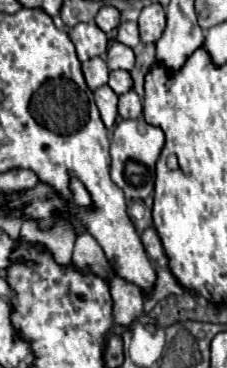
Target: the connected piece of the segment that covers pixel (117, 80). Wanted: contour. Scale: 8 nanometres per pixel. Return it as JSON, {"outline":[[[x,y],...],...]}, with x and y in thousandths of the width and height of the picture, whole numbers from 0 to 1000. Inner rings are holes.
{"outline":[[[489,193],[471,231],[480,231],[515,258],[533,258],[533,253],[559,253],[559,247],[577,242],[586,220],[577,220],[568,193]]]}

